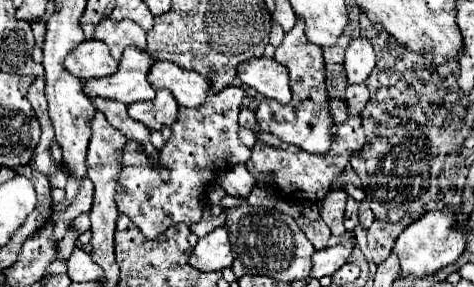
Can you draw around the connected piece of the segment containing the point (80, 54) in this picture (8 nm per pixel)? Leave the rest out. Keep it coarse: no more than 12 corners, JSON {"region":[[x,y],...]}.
{"region":[[106,43],[76,45],[64,61],[78,79],[114,73]]}

